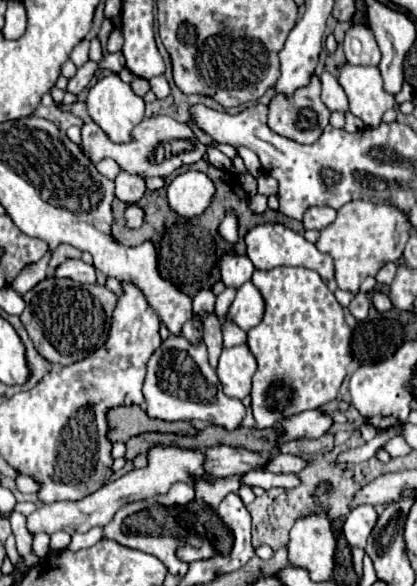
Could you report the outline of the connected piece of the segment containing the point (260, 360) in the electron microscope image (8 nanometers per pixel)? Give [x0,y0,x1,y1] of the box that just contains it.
[247,266,353,430]

